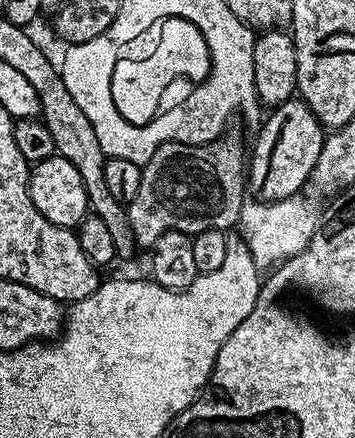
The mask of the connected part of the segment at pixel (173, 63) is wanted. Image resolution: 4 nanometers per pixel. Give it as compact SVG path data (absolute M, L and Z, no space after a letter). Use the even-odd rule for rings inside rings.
M185 20L171 21L163 29L163 37L159 43L159 53L165 55L163 59L151 57L139 65L125 65L121 63L117 67L115 80L111 81L111 97L115 97L115 109L129 122L135 125L152 123L154 116L159 113L162 106L161 97L165 89L173 84L171 77L177 73L189 73L193 77L199 77L207 69L207 53L201 37L193 29L193 23ZM158 106L158 107L157 107Z

